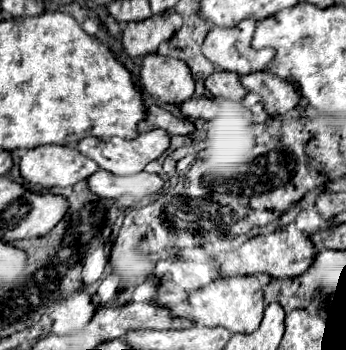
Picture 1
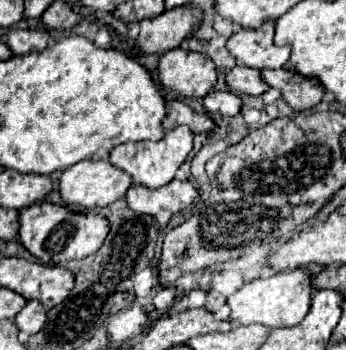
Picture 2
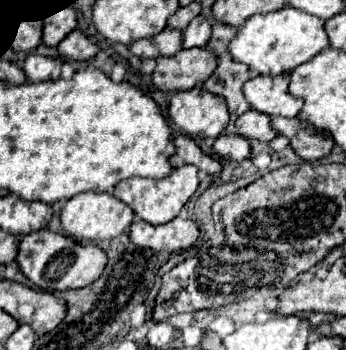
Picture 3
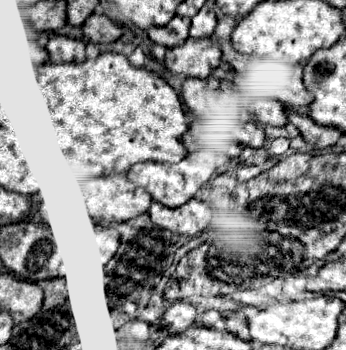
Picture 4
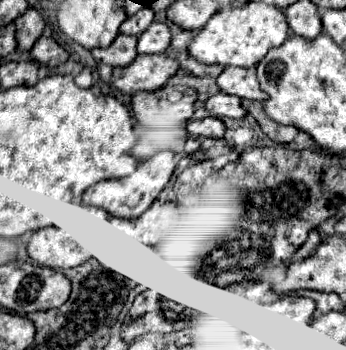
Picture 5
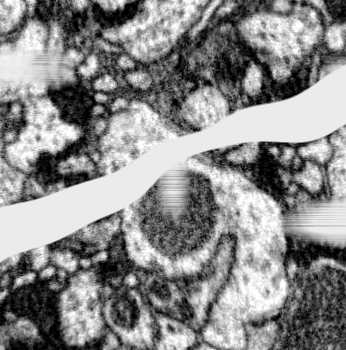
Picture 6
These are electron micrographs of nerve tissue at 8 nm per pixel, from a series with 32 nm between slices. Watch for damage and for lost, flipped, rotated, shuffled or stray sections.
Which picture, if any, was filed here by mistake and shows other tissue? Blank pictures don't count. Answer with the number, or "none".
6

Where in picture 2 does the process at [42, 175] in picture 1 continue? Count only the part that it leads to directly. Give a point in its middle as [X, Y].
[94, 184]

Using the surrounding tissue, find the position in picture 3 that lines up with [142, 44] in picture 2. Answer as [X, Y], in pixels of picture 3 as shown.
[158, 80]

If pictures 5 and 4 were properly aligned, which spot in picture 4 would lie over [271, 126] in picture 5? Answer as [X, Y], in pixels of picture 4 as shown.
[309, 132]

